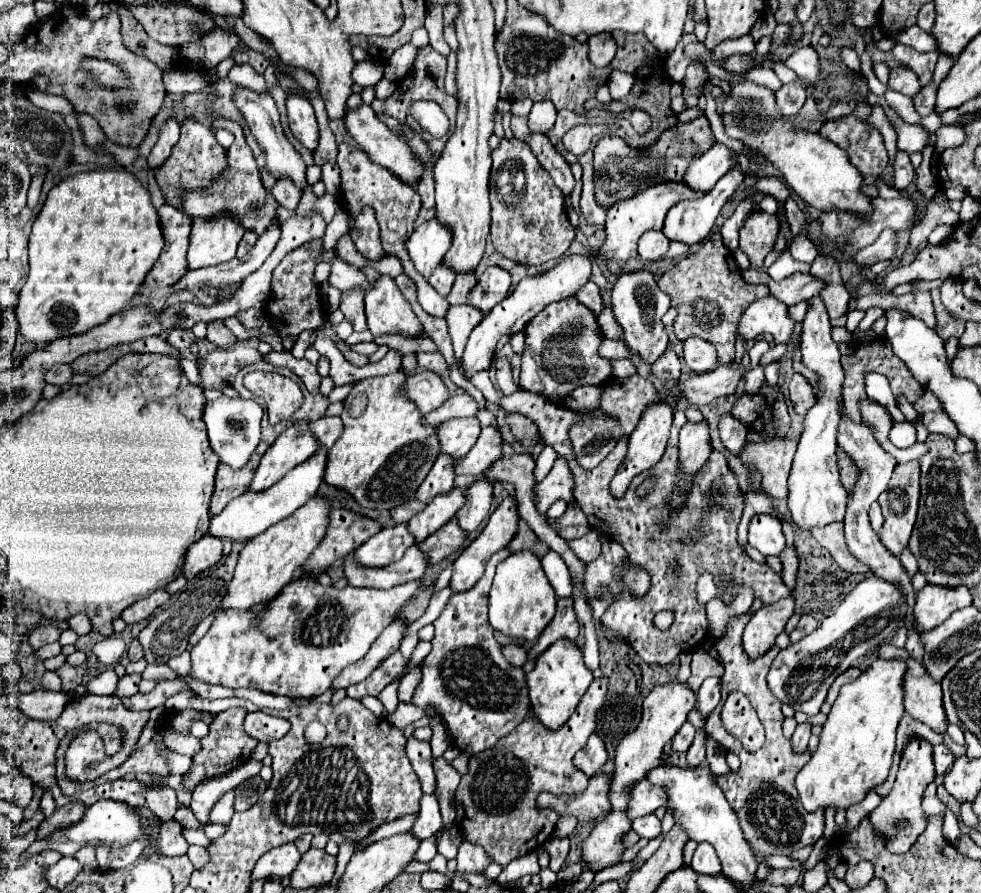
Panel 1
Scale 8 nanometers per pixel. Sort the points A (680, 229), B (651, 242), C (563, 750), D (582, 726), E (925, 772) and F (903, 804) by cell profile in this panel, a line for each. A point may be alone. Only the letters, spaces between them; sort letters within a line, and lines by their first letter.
A
B
C D
E F

